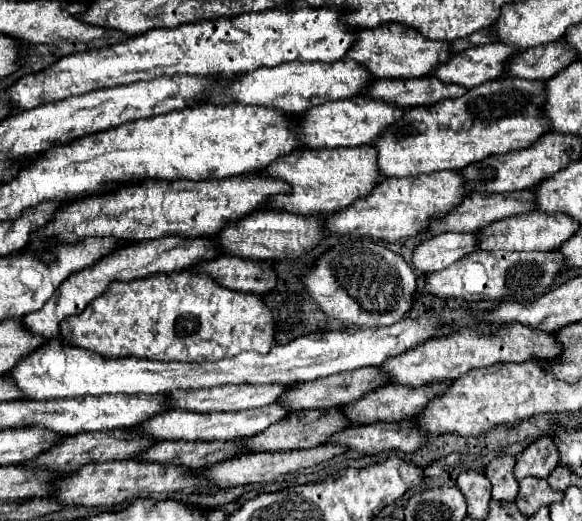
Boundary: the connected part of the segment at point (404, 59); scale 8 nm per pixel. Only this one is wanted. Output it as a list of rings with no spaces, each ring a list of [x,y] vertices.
[[[390,22],[374,30],[356,32],[356,40],[344,58],[362,64],[374,78],[420,78],[430,72],[430,66],[434,66],[434,62],[442,62],[446,54],[450,54],[446,42],[426,40],[420,36],[420,32]]]

